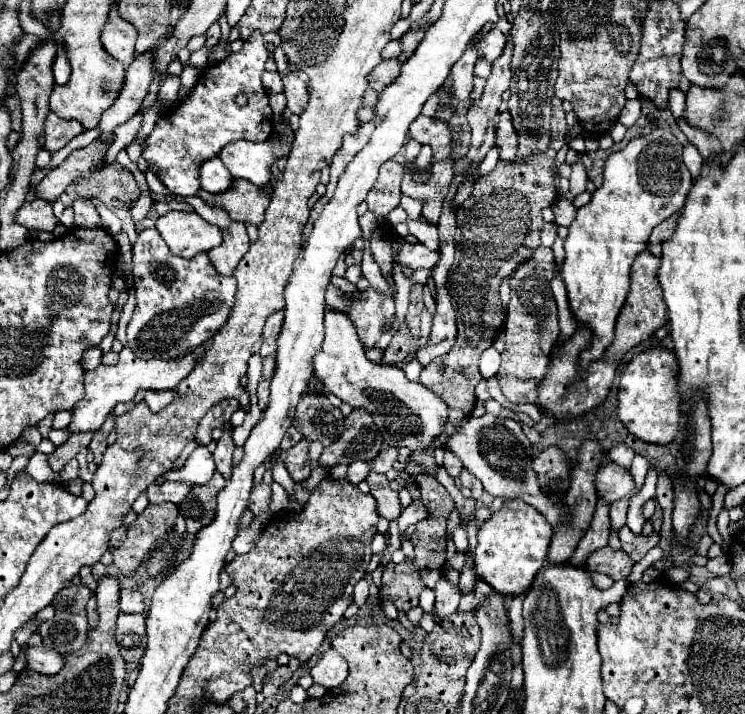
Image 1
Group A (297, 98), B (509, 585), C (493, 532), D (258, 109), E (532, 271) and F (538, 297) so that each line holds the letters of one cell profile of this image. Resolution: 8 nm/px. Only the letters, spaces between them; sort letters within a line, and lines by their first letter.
A
B C
D
E F

